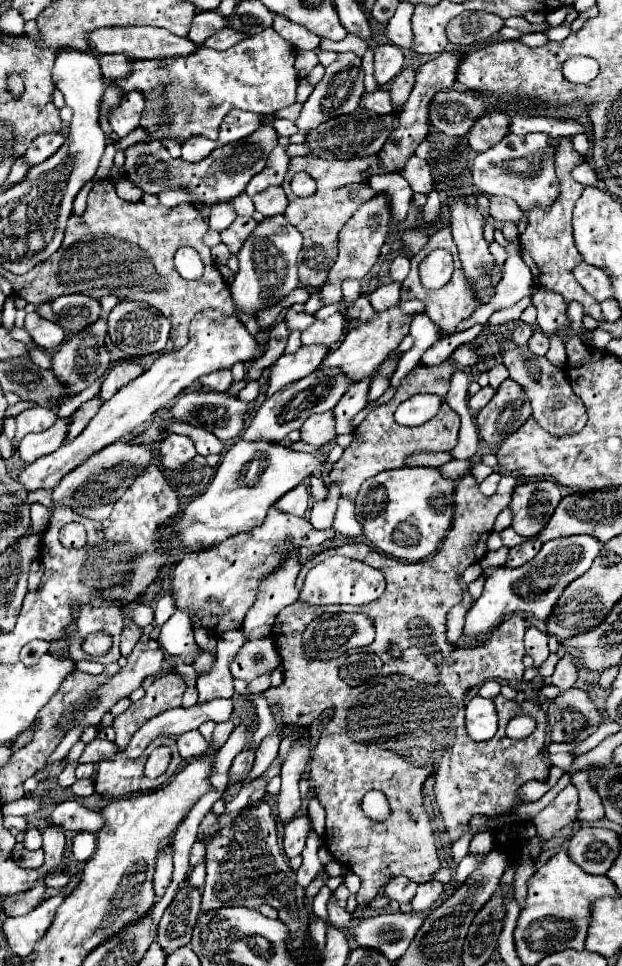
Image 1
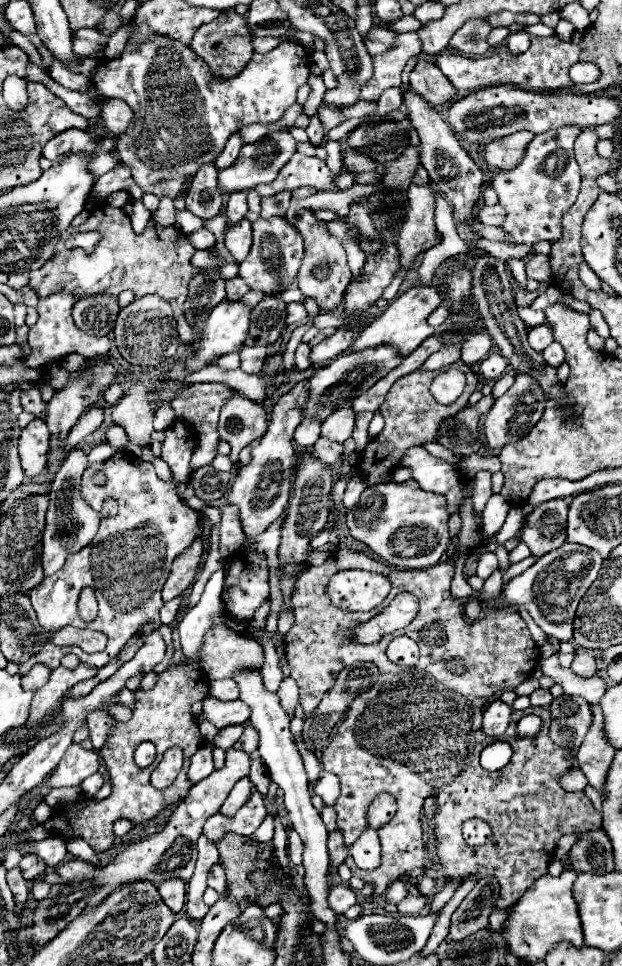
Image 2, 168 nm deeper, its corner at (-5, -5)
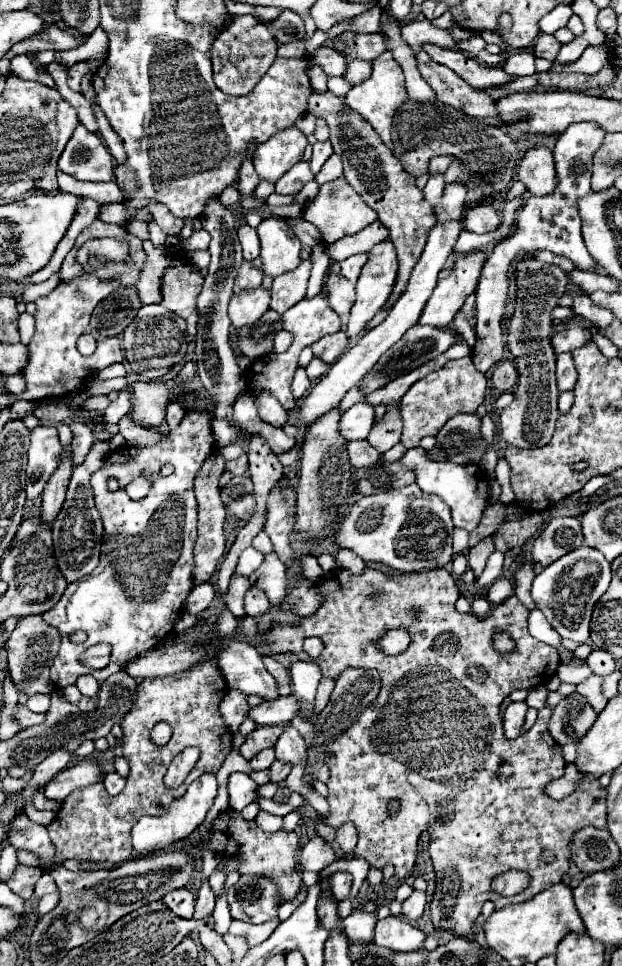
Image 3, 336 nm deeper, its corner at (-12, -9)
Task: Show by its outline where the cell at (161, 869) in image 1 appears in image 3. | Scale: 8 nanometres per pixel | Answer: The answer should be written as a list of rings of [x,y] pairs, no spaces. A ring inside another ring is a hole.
[[[178,888],[168,892],[162,902],[180,918],[192,918],[194,912],[194,892],[190,892],[188,888]]]

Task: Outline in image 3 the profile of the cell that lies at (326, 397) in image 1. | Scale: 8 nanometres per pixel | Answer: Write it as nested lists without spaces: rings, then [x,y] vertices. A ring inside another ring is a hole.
[[[412,326],[378,362],[376,366],[360,380],[360,390],[364,396],[380,390],[382,386],[386,386],[388,382],[392,382],[394,378],[402,376],[402,374],[408,374],[412,372],[414,368],[422,366],[424,362],[436,358],[438,354],[442,354],[444,350],[448,350],[452,344],[456,342],[456,334],[452,330],[438,330],[438,328],[432,328],[432,326]]]

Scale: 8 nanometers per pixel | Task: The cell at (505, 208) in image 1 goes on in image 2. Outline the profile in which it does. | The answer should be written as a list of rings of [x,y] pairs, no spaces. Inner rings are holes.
[[[501,204],[495,206],[483,206],[477,214],[477,220],[487,224],[487,226],[501,226],[505,220],[505,210],[501,208]]]

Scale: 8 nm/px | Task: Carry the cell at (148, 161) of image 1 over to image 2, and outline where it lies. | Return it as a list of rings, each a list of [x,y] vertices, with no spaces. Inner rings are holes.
[[[275,130],[269,136],[265,136],[263,140],[259,140],[257,144],[247,144],[247,146],[241,148],[237,162],[231,164],[229,168],[221,170],[219,188],[223,188],[227,192],[239,192],[239,190],[251,190],[257,184],[273,182],[277,178],[281,166],[285,166],[285,162],[289,162],[289,158],[295,152],[297,152],[297,142],[289,134],[289,130]]]

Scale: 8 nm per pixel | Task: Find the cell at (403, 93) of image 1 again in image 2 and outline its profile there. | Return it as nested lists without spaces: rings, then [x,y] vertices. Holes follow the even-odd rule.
[[[421,60],[415,70],[411,72],[409,84],[417,94],[421,94],[425,100],[429,100],[435,106],[443,106],[453,102],[457,96],[455,86],[445,78],[445,74],[439,70],[437,64]]]

